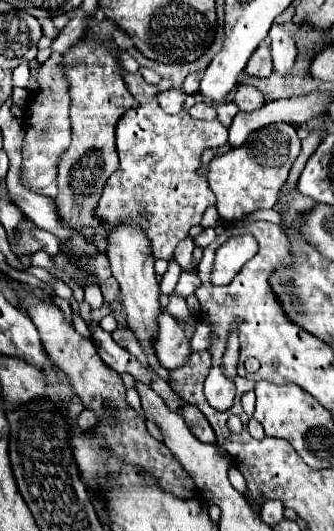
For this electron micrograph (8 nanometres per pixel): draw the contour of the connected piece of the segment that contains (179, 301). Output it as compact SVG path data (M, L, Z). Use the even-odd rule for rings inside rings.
M171 294L169 296L169 304L165 309L167 314L171 314L171 316L177 316L177 318L181 318L183 322L189 322L189 324L195 324L195 318L189 314L189 310L187 310L186 299L183 296L177 296L177 294Z

